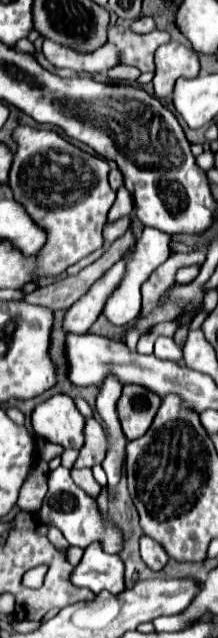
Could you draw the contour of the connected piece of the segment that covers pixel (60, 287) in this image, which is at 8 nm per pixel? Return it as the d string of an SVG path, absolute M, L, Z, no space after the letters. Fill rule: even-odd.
M128 229L90 267L82 269L74 277L64 277L52 285L40 287L40 289L28 293L24 299L32 305L46 305L50 309L64 309L64 311L70 309L70 305L76 303L90 289L90 285L96 279L100 279L116 261L120 261L124 257L124 253L128 253L128 249L134 245L134 241L136 241L136 237L132 237L132 229Z

